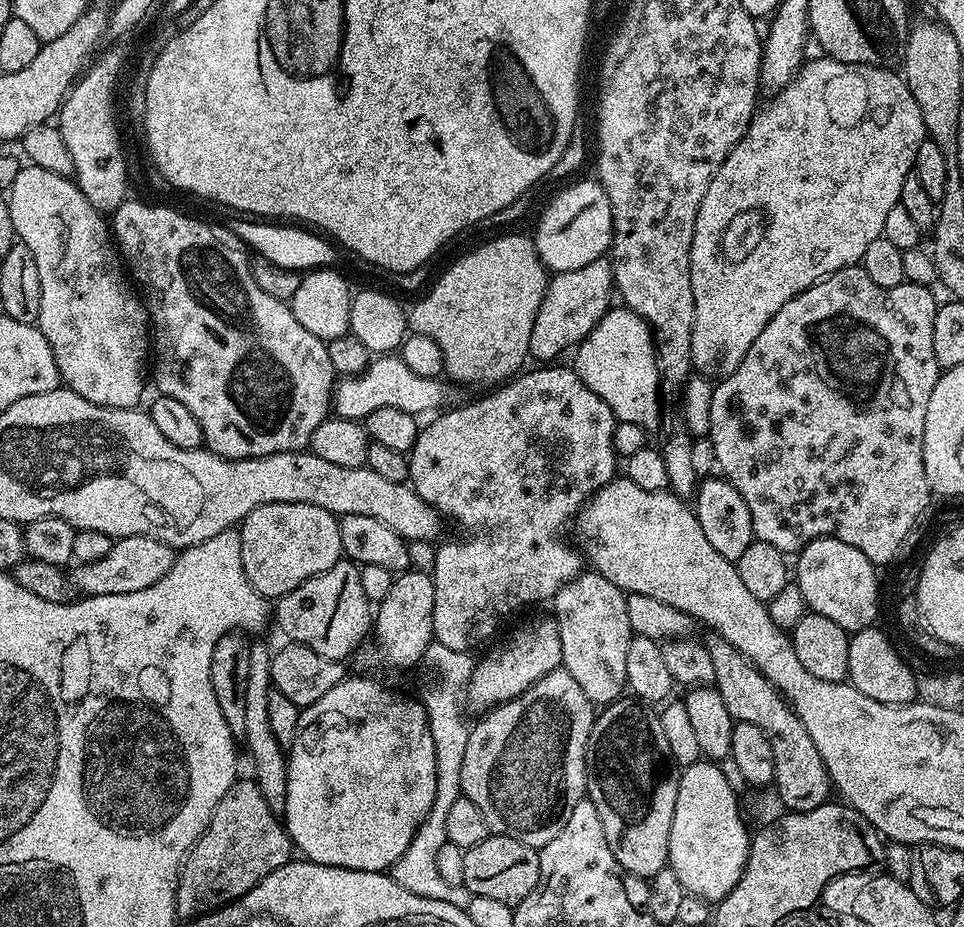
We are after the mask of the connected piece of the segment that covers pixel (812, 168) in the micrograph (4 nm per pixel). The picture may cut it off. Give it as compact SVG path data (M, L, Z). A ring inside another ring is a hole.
M821 55L820 60L809 59L807 63L797 72L785 88L779 89L772 100L772 104L757 107L752 115L750 126L743 138L736 143L734 150L722 162L722 166L714 174L706 194L702 198L702 206L698 206L698 214L694 222L694 238L690 250L690 282L697 298L704 296L716 296L716 372L717 377L729 376L734 370L738 370L738 362L746 358L746 350L754 346L754 338L762 334L766 322L790 302L798 293L806 291L811 284L824 280L830 274L834 274L843 268L851 268L859 265L866 254L866 246L874 242L874 238L884 235L886 226L886 213L894 210L894 206L900 203L902 194L902 182L907 176L913 175L916 166L916 155L918 146L926 138L924 123L922 122L922 110L918 110L918 102L914 102L914 94L910 94L908 83L904 81L903 75L892 68L875 68L869 64L847 64L838 62L831 56ZM746 206L764 206L770 210L772 222L770 232L766 234L766 240L756 248L752 256L744 260L740 266L728 266L718 258L718 236L720 228L728 224L732 216L738 216L736 210L742 210Z

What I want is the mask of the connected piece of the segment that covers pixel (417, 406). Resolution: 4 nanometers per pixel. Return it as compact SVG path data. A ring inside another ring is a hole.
M380 354L361 372L343 377L335 385L334 412L348 420L359 421L374 414L374 410L382 410L382 406L395 406L397 410L406 410L415 417L419 417L420 412L435 413L445 407L444 384L443 379L422 378L422 374L414 374L414 370L410 370L410 366L406 366L406 362L402 362L399 355Z

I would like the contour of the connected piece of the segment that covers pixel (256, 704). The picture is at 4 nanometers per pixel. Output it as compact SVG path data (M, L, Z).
M253 643L250 647L250 675L246 678L246 730L242 737L243 743L248 743L248 752L256 763L254 779L262 790L262 798L270 806L270 810L280 814L284 811L287 796L288 757L285 745L274 738L274 730L270 727L270 710L266 710L268 693L272 688L272 658L264 644Z

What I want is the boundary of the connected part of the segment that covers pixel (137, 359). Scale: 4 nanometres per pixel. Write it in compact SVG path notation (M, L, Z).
M28 164L21 167L18 178L14 178L12 187L7 189L8 205L10 206L10 218L14 218L14 230L18 237L19 243L30 246L34 254L34 262L38 262L38 282L42 290L42 306L40 307L40 318L38 327L50 342L50 350L54 350L54 362L58 362L60 379L63 387L70 389L74 394L86 398L86 402L94 402L98 406L107 408L136 408L139 405L140 395L144 392L144 376L146 380L146 361L150 356L150 321L148 318L148 309L137 289L130 283L129 273L122 263L119 255L113 254L108 257L108 244L110 248L110 224L100 211L82 194L75 179L59 176L50 170L42 170L37 164Z

